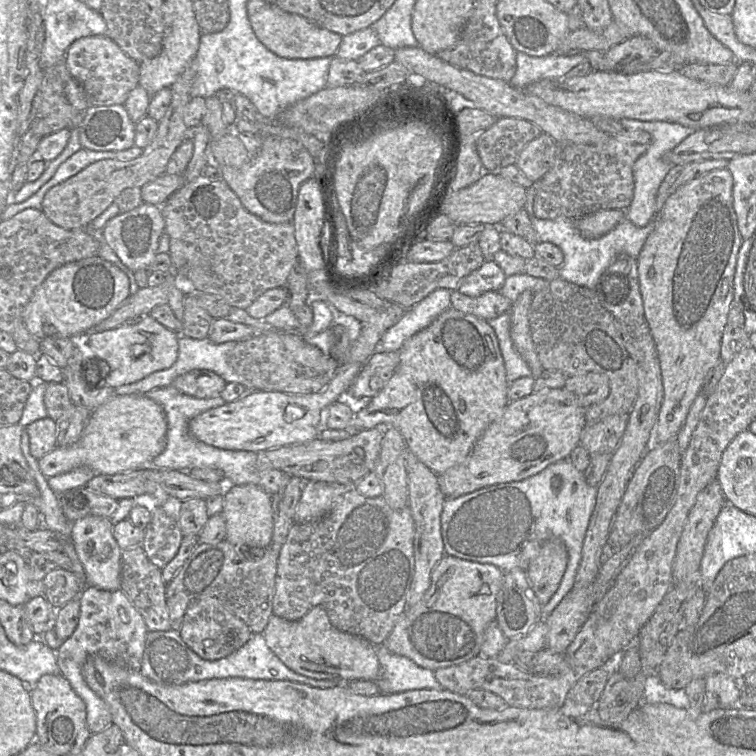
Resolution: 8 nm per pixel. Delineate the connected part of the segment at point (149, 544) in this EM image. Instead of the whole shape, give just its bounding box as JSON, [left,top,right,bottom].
[142,504,184,570]

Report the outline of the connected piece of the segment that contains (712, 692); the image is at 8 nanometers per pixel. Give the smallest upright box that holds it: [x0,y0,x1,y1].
[703,674,745,712]

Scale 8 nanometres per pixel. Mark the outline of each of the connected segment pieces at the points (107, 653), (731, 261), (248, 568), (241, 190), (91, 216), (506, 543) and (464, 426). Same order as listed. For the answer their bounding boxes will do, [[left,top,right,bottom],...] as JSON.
[[55,586,148,733],[638,168,742,446],[166,539,280,634],[218,136,314,223],[42,57,198,229],[441,457,598,617],[345,306,510,475]]

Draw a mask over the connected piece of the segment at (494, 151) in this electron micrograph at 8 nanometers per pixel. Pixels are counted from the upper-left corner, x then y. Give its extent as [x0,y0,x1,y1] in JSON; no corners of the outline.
[476,117,542,174]

